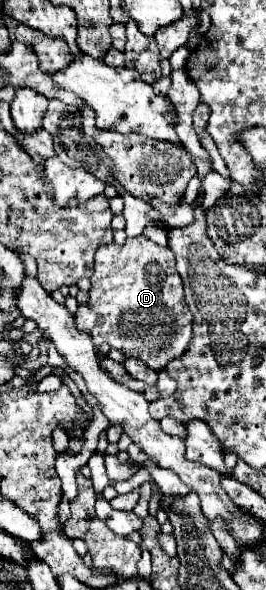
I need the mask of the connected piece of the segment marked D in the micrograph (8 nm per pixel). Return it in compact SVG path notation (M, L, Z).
M145 235L133 239L129 237L121 247L117 243L111 243L97 249L89 301L85 305L79 305L73 317L77 329L81 333L87 333L93 339L93 345L99 347L103 343L109 343L111 347L123 351L127 359L141 359L151 369L163 369L171 359L179 357L187 349L193 329L193 315L185 305L181 275L175 269L173 251L149 241Z

